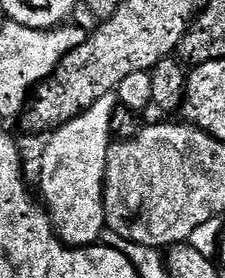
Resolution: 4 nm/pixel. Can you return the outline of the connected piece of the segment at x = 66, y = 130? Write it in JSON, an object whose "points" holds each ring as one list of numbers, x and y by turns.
{"points":[[115,95,98,98,94,106,80,112,70,122,61,124,51,133,44,157,40,160,40,188,44,191,47,211,61,240,73,248,90,248,101,243,104,228,109,227,108,205,106,203,106,181,109,157,114,151,114,125,118,100]]}

